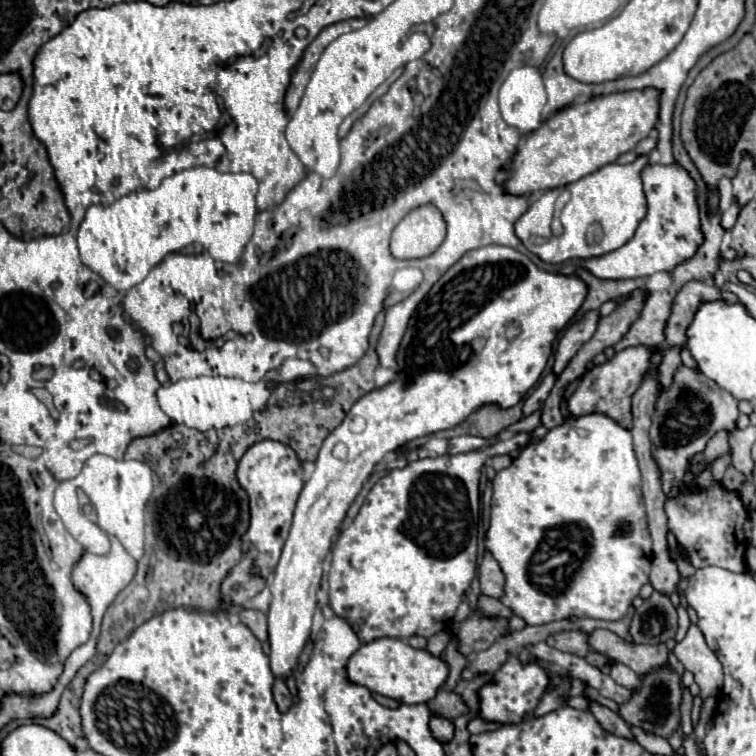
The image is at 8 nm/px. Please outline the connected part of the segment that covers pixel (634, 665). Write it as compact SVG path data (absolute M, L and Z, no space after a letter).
M594 630L590 634L590 646L596 652L610 656L612 660L626 664L638 676L644 676L644 672L656 672L656 668L668 666L668 648L664 644L646 646L646 644L626 642L610 630Z

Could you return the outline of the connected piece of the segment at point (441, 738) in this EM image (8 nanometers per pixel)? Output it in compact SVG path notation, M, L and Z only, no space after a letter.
M430 716L430 732L432 736L440 742L440 744L448 744L454 736L454 724L452 720L448 718L442 718L442 716Z

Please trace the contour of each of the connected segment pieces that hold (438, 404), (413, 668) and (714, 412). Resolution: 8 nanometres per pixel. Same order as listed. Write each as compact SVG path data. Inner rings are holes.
M488 244L466 252L432 286L426 300L420 302L414 316L410 318L408 330L402 338L396 368L398 378L382 388L376 388L378 392L368 392L350 408L344 422L326 436L314 462L316 470L300 492L294 508L290 536L282 548L282 556L268 586L272 592L268 610L268 640L272 648L270 668L274 676L288 676L298 664L298 656L310 636L312 616L316 610L316 592L322 580L322 562L330 550L332 536L338 532L350 504L354 502L376 462L406 442L454 428L484 404L500 404L502 408L516 406L538 382L552 354L552 342L556 340L558 332L562 332L576 316L584 296L588 296L588 286L578 276L540 270L528 256L500 244ZM514 320L526 320L526 330L520 332L514 340L508 340L506 328L514 324Z
M378 638L374 642L362 644L360 650L354 652L348 662L348 678L402 704L422 704L432 700L432 696L436 696L436 692L446 682L448 664L442 658L432 656L428 650L412 648L404 640Z
M686 366L678 368L674 384L666 392L662 392L656 400L656 410L650 426L652 454L662 470L662 486L666 496L678 494L678 486L684 476L688 458L696 452L702 452L706 442L718 430L732 432L738 414L740 414L738 400L730 392L724 392L720 386L712 384L712 380L708 380L700 372L694 372Z

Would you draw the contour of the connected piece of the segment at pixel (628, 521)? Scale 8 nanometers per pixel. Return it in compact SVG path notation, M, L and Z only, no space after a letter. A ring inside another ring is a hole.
M604 414L576 418L560 428L552 428L540 442L528 444L492 482L492 520L484 544L506 574L506 594L502 602L528 626L540 626L570 616L596 620L624 618L650 574L652 538L640 484L642 480L630 430ZM560 552L570 556L564 564L562 584L536 584L538 576L532 572L532 564L542 564Z

